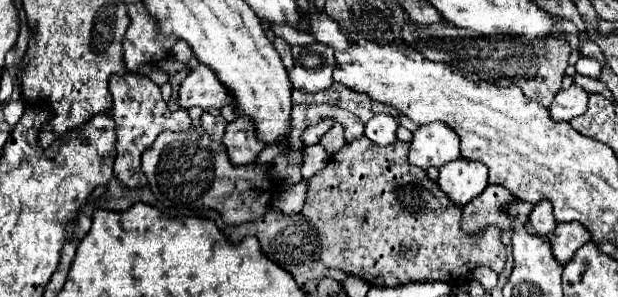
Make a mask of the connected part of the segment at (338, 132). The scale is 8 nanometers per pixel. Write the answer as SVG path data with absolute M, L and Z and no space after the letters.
M338 123L320 139L320 145L326 149L328 155L334 155L336 151L340 151L344 143L346 143L346 139L344 139L344 129L342 129Z

